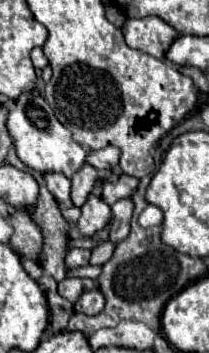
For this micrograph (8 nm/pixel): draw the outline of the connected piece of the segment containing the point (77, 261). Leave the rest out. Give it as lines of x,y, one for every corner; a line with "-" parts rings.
73,248
71,254
67,254
67,266
69,266
69,268
89,266
89,258
91,258
91,250
85,250
85,248

